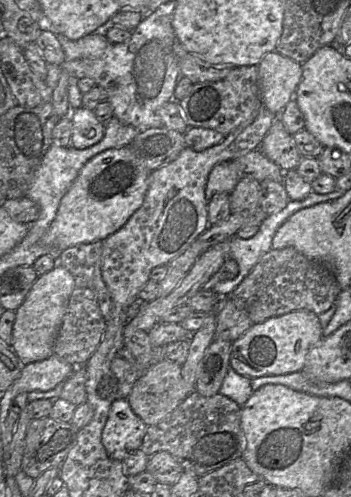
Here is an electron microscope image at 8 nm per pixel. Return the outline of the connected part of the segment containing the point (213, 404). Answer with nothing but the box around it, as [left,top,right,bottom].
[140,391,246,476]

